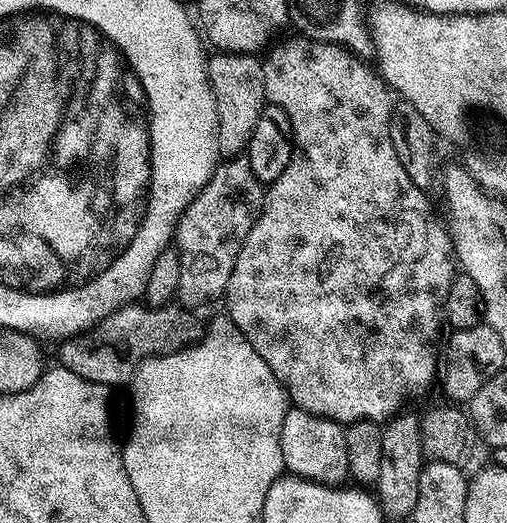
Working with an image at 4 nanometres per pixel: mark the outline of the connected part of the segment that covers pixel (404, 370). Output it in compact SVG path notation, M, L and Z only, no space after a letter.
M304 35L296 36L282 45L274 44L264 54L266 57L263 57L265 100L270 105L279 106L291 119L293 158L287 163L283 175L279 175L279 179L268 182L261 213L251 227L247 239L241 243L235 267L231 271L231 279L223 294L223 302L229 308L228 320L241 329L247 343L251 343L255 351L259 351L261 358L277 374L285 387L288 400L296 408L306 409L320 417L329 417L338 423L381 423L392 418L402 408L400 405L404 403L405 397L421 397L435 385L435 378L439 373L437 336L441 333L441 325L443 326L443 313L439 307L444 306L447 291L455 276L453 238L448 228L442 222L441 225L437 222L433 205L425 198L426 190L415 184L407 171L403 171L403 163L399 163L399 155L395 155L389 130L389 116L395 101L380 72L370 62L370 66L365 62L368 60L362 59L344 45L332 45L330 41L317 41L314 37Z

